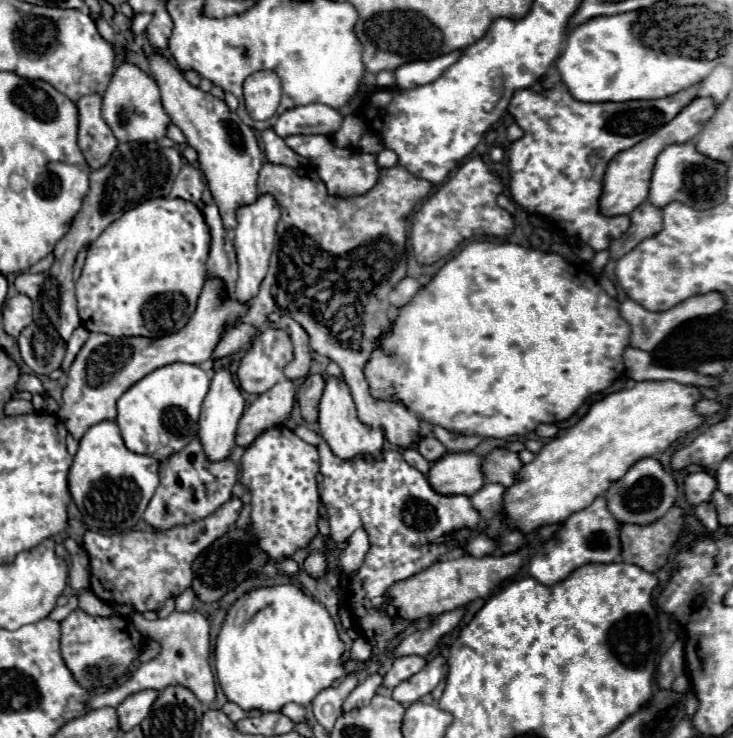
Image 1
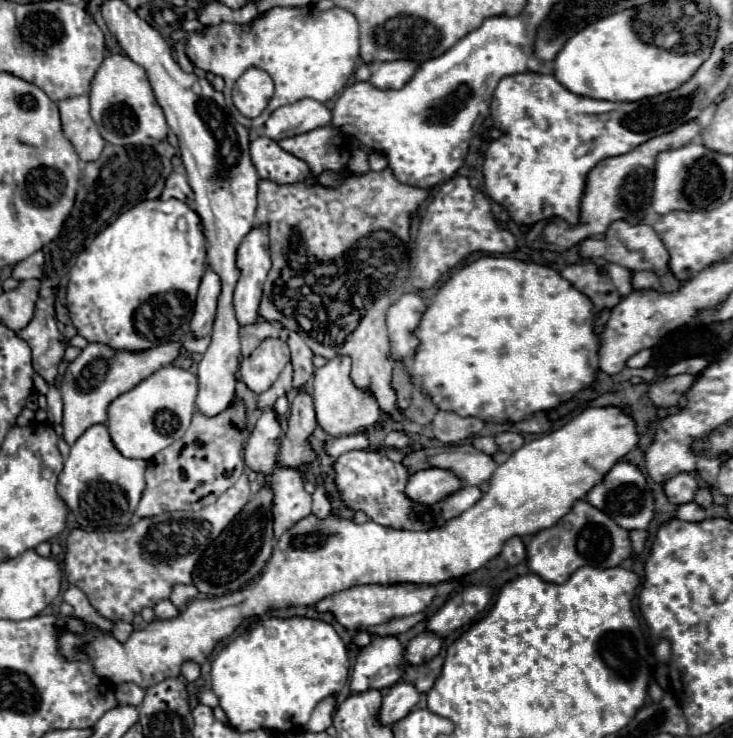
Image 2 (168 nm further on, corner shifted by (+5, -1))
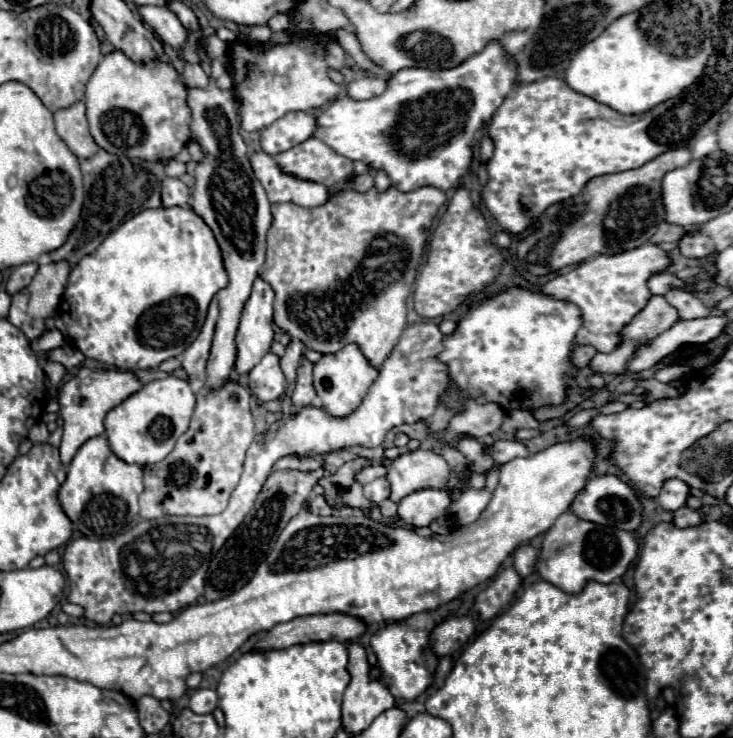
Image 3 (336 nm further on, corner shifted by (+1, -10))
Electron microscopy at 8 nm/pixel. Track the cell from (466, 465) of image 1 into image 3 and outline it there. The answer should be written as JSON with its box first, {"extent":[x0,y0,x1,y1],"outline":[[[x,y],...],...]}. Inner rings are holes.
{"extent":[399,490,451,526],"outline":[[[417,490],[399,502],[399,518],[409,526],[429,526],[451,504],[449,490]]]}

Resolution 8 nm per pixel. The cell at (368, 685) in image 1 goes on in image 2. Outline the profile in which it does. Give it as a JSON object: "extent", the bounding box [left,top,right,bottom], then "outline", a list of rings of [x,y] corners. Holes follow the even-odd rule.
{"extent":[351,635,407,691],"outline":[[[393,635],[373,637],[373,641],[359,651],[351,675],[351,691],[385,689],[395,685],[407,669],[405,647]]]}

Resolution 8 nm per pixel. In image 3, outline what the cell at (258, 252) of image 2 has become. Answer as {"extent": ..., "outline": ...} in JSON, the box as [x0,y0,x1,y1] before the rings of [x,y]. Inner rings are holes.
{"extent":[235,278,273,374],"outline":[[[255,278],[249,300],[243,306],[239,322],[239,360],[235,362],[237,374],[247,374],[269,350],[273,342],[273,288],[261,278]]]}

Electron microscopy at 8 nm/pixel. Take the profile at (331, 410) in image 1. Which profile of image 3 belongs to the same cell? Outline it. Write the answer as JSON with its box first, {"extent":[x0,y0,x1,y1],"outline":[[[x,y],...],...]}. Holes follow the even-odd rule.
{"extent":[313,344,379,418],"outline":[[[355,344],[345,346],[337,354],[323,356],[315,364],[315,370],[313,370],[315,390],[323,402],[323,410],[333,418],[347,418],[349,414],[353,414],[359,408],[359,404],[363,402],[363,398],[367,396],[367,390],[375,382],[377,374],[379,372],[375,368],[371,368],[371,364],[367,364],[367,358],[359,352],[359,348],[355,348]]]}

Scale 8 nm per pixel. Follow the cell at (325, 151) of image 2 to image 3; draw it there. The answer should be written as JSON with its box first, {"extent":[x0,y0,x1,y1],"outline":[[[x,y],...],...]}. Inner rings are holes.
{"extent":[275,138,355,192],"outline":[[[309,138],[303,144],[277,154],[275,160],[283,172],[305,180],[323,182],[335,192],[349,188],[355,176],[353,162],[331,150],[319,138]]]}

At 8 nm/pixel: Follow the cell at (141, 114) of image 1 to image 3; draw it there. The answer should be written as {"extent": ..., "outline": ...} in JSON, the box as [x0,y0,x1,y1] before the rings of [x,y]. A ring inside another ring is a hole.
{"extent":[85,50,191,162],"outline":[[[119,50],[107,54],[87,82],[85,104],[89,130],[95,142],[111,154],[127,154],[127,158],[143,158],[151,162],[169,160],[189,142],[187,120],[191,112],[185,104],[185,86],[175,76],[175,70],[161,60],[155,60],[147,66],[139,66]]]}

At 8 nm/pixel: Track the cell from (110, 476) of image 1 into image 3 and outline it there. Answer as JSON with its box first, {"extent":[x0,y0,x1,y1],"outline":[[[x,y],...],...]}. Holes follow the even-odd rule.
{"extent":[59,436,143,538],"outline":[[[105,436],[87,440],[67,466],[67,480],[59,488],[59,502],[79,532],[87,538],[115,536],[137,520],[137,498],[143,492],[143,466],[119,460]]]}

